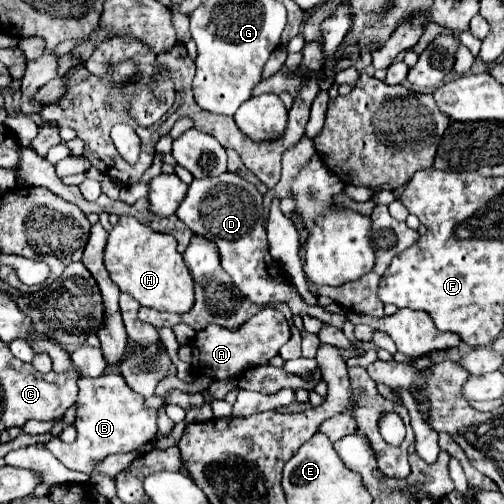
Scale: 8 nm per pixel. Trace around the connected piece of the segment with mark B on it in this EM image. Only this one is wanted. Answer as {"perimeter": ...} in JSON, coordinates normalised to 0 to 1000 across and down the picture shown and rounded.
{"perimeter":[[[214,730],[194,750],[159,746],[155,766],[159,766],[159,778],[155,778],[155,794],[151,794],[151,833],[147,833],[147,849],[155,857],[151,877],[127,881],[105,869],[91,881],[91,889],[131,929],[175,940],[179,960],[210,992],[222,992],[230,984],[230,952],[222,944],[198,940],[190,933],[194,921],[218,901],[262,897],[262,893],[274,893],[278,885],[302,877],[313,857],[313,845],[310,845],[313,817],[286,802],[286,786],[262,778],[262,770],[254,770],[254,762],[246,762],[246,750],[238,746],[234,730]]]}

